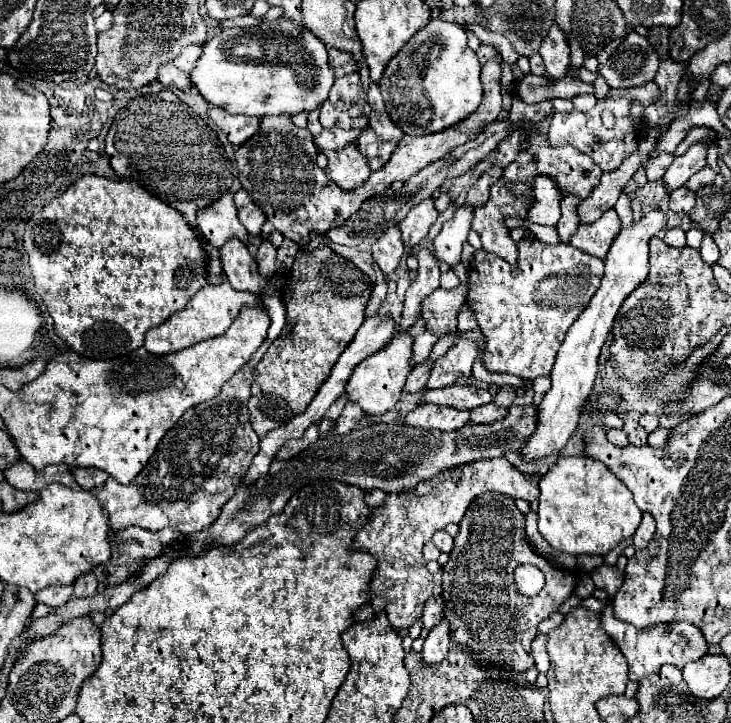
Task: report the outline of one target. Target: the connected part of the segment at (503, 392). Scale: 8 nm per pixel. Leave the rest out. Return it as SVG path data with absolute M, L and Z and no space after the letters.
M504 386L504 388L500 388L500 392L496 394L496 398L494 398L494 404L498 406L498 408L510 408L512 406L512 402L514 402L514 388L510 388L510 386Z

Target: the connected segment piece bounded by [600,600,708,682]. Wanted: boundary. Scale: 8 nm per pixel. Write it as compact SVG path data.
M606 600L606 606L600 614L600 626L608 632L608 636L616 642L616 646L626 656L628 668L630 668L630 680L634 680L634 682L642 680L642 676L656 674L664 664L674 664L678 668L684 668L688 662L694 662L708 652L708 644L694 624L678 622L678 624L670 624L668 628L656 626L650 630L638 630L632 624L626 624L626 622L620 622L614 618L610 600Z

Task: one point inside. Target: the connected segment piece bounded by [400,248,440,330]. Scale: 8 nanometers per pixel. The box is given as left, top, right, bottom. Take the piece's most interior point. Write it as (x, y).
(428, 274)

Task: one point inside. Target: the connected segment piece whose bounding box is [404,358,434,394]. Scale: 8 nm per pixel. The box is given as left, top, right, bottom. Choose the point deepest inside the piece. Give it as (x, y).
(417, 380)

